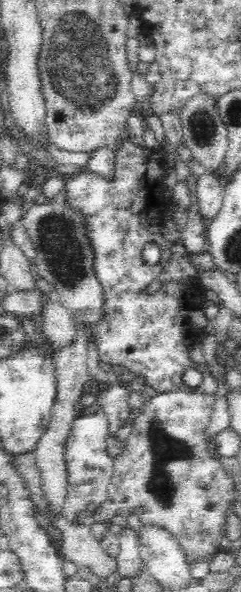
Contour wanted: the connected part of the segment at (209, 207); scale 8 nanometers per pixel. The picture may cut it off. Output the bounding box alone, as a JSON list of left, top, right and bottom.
[193,171,223,220]

